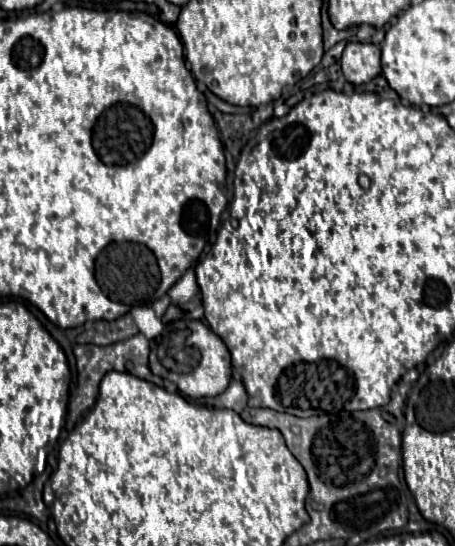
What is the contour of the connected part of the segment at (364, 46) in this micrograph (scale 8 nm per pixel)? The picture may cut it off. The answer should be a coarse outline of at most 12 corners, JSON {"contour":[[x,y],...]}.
{"contour":[[350,41],[340,57],[346,81],[380,75],[380,47]]}

